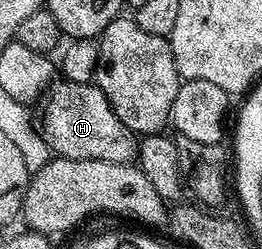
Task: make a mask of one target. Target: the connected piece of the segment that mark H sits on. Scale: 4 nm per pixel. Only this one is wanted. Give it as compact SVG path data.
M57 79L47 89L43 104L42 135L56 156L127 164L137 155L137 137L120 121L118 114L114 114L106 94L102 94L95 83L83 84Z

